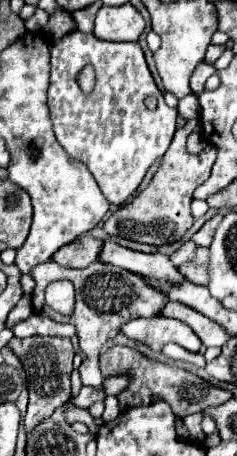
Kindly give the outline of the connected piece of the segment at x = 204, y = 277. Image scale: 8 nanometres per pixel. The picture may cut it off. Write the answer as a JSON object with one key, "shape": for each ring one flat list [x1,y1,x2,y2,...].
{"shape":[[197,248,195,260,183,264,179,270,181,270,181,274,183,274,189,282,207,286,207,284,209,284,209,272,207,272,209,266,207,266,207,264,209,264,209,250,207,250,207,248]]}

